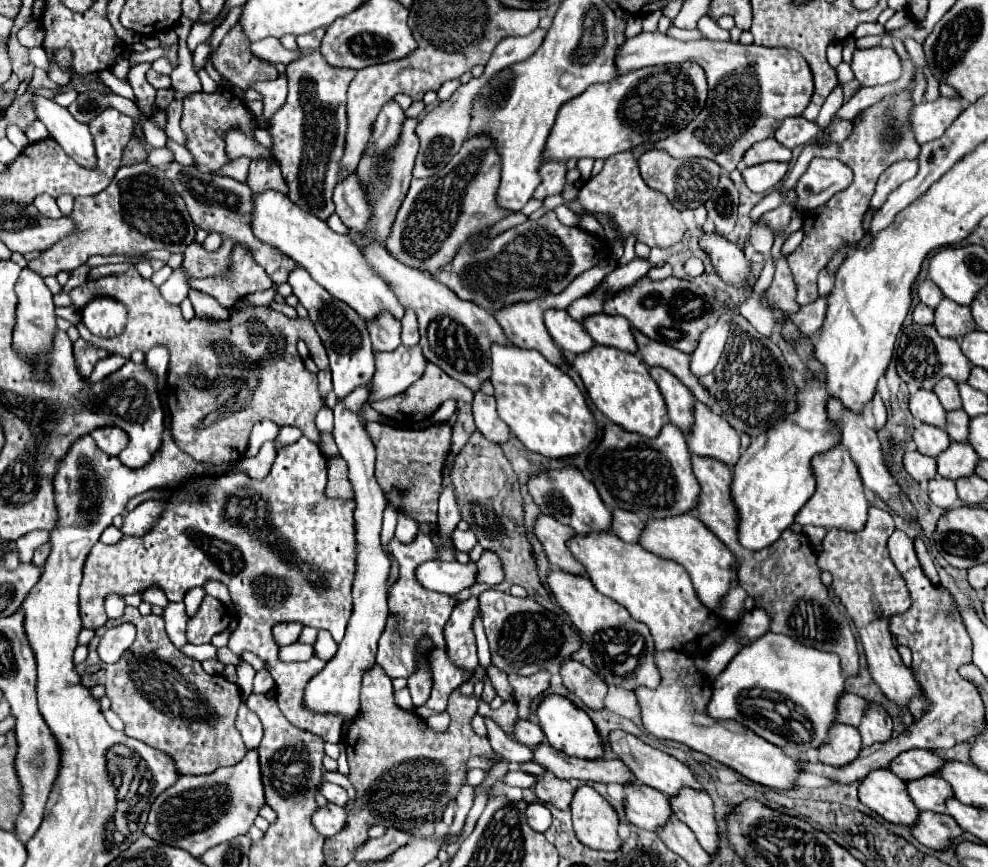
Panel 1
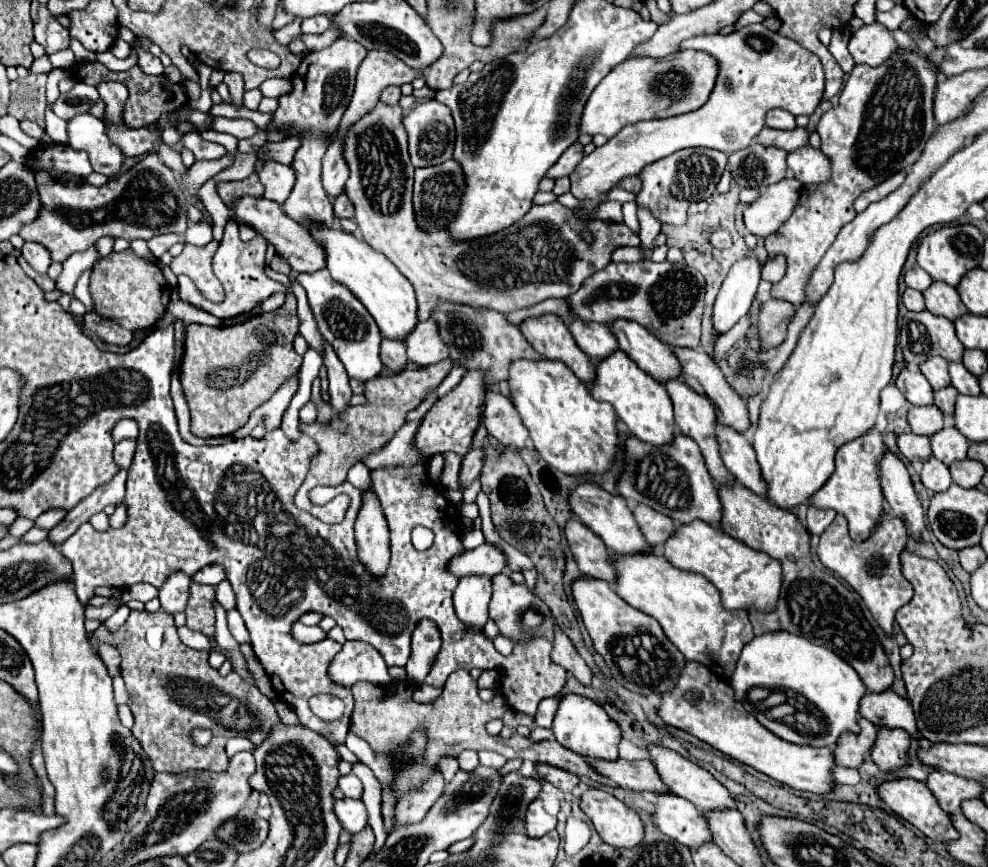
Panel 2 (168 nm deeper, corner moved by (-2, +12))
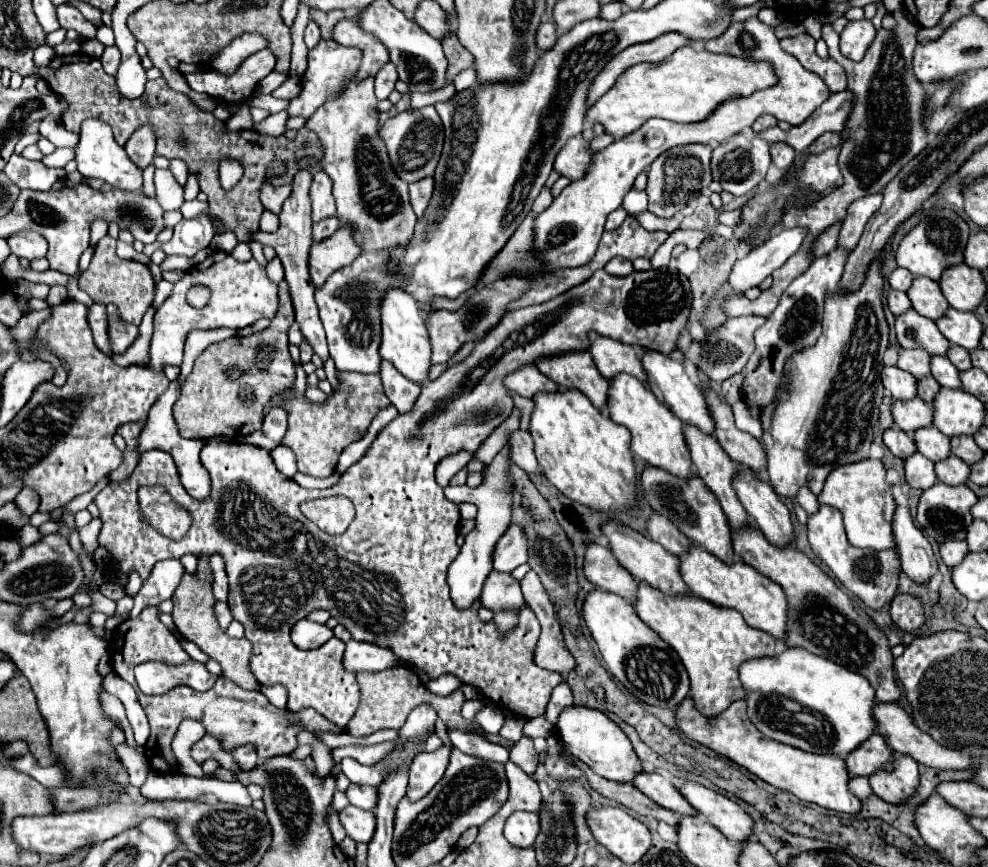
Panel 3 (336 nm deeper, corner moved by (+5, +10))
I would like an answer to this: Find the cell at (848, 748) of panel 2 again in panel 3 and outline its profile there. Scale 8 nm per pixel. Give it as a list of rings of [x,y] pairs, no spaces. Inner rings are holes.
[[[872,734],[872,738],[868,738],[864,746],[858,746],[858,750],[852,750],[844,762],[850,776],[870,776],[880,768],[890,770],[892,750],[886,746],[880,734]]]

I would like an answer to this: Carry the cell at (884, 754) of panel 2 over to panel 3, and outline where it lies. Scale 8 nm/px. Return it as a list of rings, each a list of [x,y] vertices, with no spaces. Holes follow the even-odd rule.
[[[894,752],[892,770],[880,770],[872,774],[870,786],[886,802],[902,802],[910,798],[918,786],[918,764],[906,754]]]

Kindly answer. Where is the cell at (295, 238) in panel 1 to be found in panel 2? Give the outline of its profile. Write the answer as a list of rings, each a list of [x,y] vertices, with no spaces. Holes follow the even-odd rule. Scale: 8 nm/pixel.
[[[311,228],[311,234],[315,240],[321,240],[325,252],[327,252],[327,270],[331,276],[345,284],[369,310],[369,314],[375,318],[381,334],[387,340],[401,340],[405,342],[407,336],[417,326],[417,300],[415,290],[409,280],[401,276],[401,272],[385,258],[379,256],[379,252],[367,248],[367,242],[355,238],[353,234],[347,234],[343,230],[327,230],[327,228]]]

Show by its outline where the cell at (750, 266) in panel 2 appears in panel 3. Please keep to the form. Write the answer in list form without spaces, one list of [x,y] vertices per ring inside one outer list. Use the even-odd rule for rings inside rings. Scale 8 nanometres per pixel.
[[[804,228],[782,230],[782,234],[770,236],[764,244],[756,246],[748,256],[736,260],[728,284],[736,294],[744,294],[748,288],[760,286],[760,282],[780,268],[802,244],[806,236]]]

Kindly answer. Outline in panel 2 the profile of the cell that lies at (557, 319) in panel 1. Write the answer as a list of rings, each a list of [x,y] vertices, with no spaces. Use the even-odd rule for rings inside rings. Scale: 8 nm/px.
[[[573,320],[569,324],[569,330],[575,336],[579,348],[597,362],[611,356],[615,350],[619,350],[615,334],[605,324],[591,324],[591,322],[583,322],[583,320]]]

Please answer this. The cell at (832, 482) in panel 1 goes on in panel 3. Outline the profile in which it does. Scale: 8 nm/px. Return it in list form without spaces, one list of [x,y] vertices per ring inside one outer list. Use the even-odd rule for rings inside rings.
[[[864,458],[860,462],[844,464],[828,474],[822,492],[818,494],[818,502],[838,508],[844,516],[844,528],[848,534],[848,542],[856,548],[872,548],[886,550],[894,546],[892,536],[892,514],[896,510],[894,496],[890,486],[884,480],[884,464],[880,460]]]

